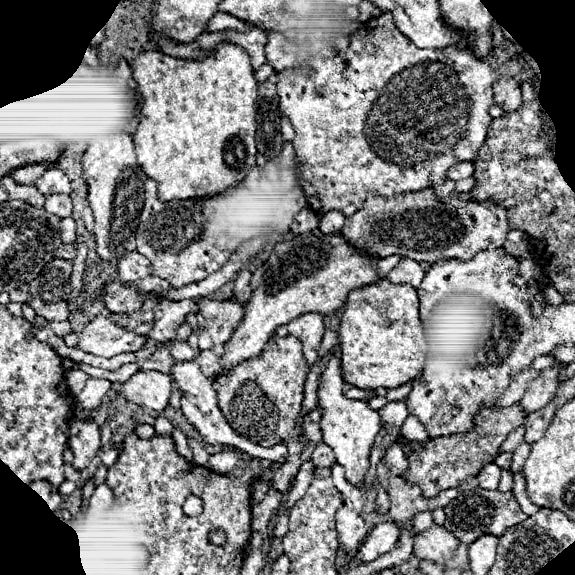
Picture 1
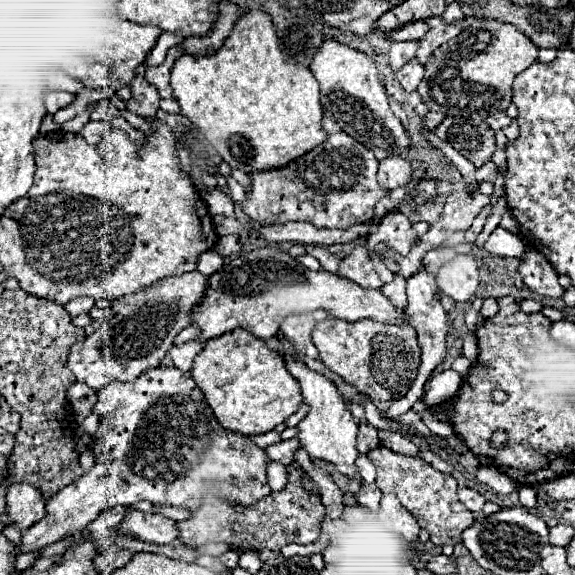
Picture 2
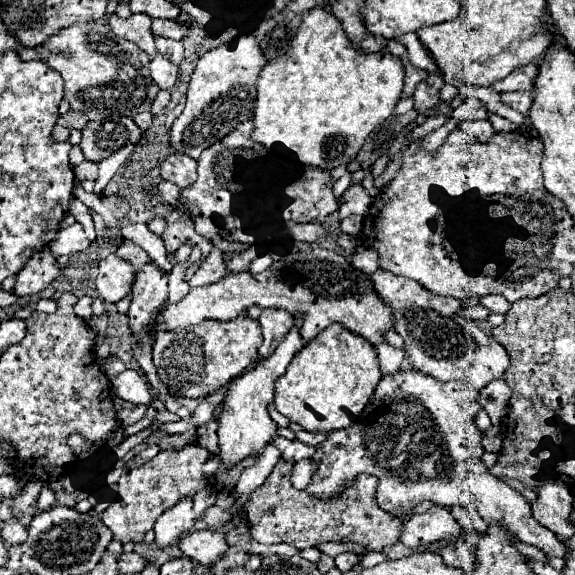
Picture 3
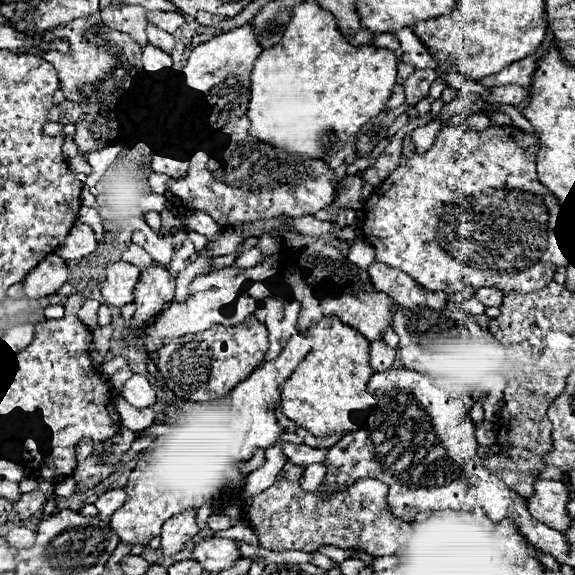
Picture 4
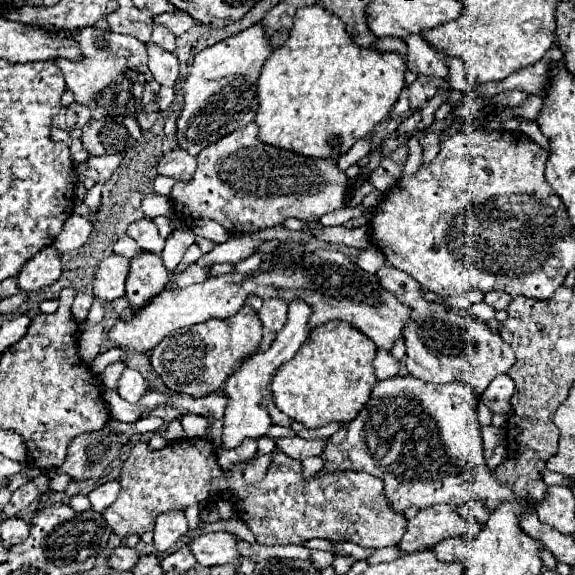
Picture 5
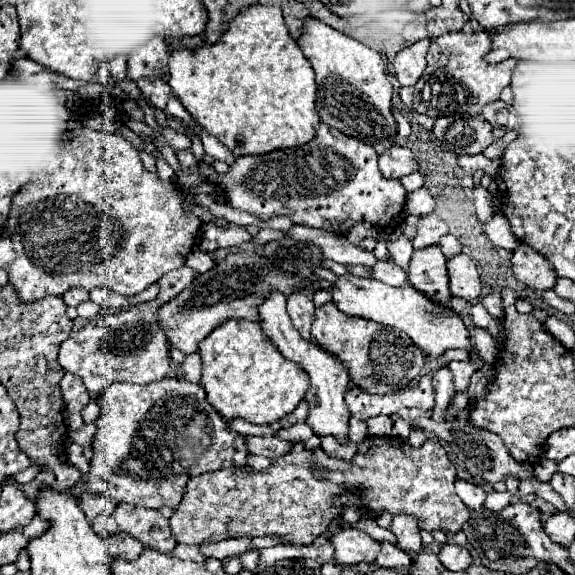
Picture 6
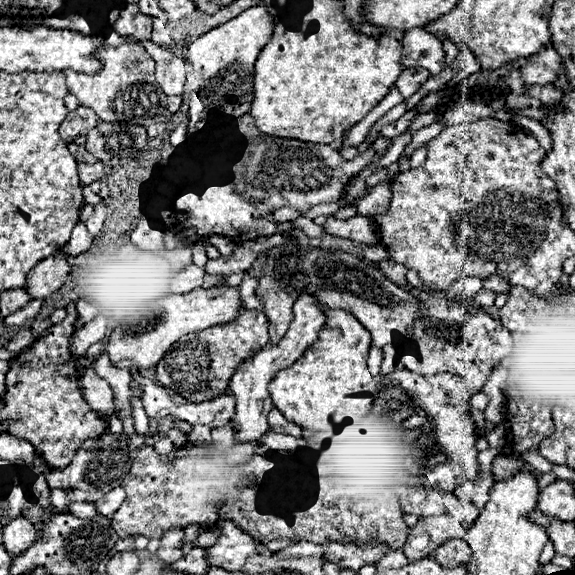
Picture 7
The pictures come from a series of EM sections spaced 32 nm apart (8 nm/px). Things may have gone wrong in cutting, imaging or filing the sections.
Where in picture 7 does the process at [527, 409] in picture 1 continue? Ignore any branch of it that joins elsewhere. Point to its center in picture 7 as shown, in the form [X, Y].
[424, 538]

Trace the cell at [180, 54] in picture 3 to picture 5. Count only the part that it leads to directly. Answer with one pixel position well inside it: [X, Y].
[161, 36]

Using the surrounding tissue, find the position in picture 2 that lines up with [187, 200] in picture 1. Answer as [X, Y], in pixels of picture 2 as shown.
[309, 156]

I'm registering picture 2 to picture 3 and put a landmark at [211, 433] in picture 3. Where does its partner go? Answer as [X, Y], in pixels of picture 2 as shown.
[363, 433]

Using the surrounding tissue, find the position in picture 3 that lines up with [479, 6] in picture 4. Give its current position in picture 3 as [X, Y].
[486, 12]

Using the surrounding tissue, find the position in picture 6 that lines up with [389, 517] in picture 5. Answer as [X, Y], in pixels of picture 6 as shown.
[185, 517]

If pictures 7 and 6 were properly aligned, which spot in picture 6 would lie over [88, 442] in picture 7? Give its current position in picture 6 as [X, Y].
[491, 433]

